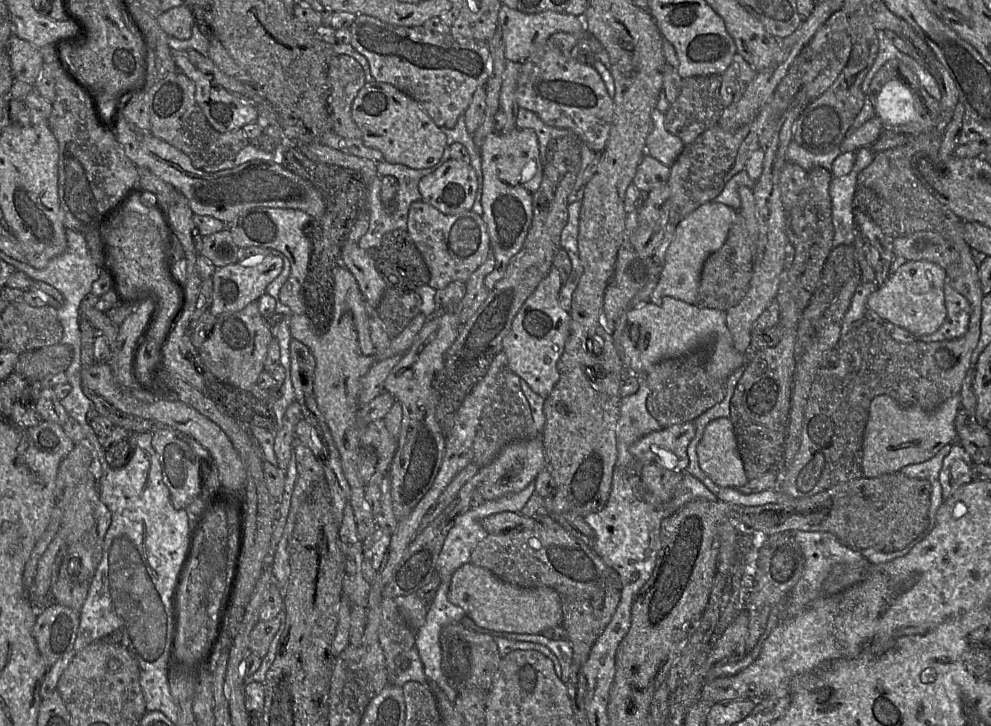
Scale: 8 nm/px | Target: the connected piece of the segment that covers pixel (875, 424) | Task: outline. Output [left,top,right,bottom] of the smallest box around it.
[862,393,961,478]

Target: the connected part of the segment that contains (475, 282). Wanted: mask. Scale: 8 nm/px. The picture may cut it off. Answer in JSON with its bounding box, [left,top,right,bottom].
[456,249,495,326]

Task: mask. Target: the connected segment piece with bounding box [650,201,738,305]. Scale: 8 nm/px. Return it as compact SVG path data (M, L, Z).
M711 201L701 205L678 223L666 251L658 283L650 297L652 303L661 305L665 297L695 303L704 263L725 243L737 212L727 205Z

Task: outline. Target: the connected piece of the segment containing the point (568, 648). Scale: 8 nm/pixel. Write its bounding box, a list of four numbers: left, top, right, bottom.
[494,633,573,682]

